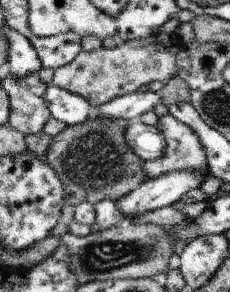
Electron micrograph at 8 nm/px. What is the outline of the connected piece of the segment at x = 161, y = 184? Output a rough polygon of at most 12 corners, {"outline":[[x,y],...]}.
{"outline":[[170,172],[116,200],[136,218],[178,202],[200,187],[206,172]]}

